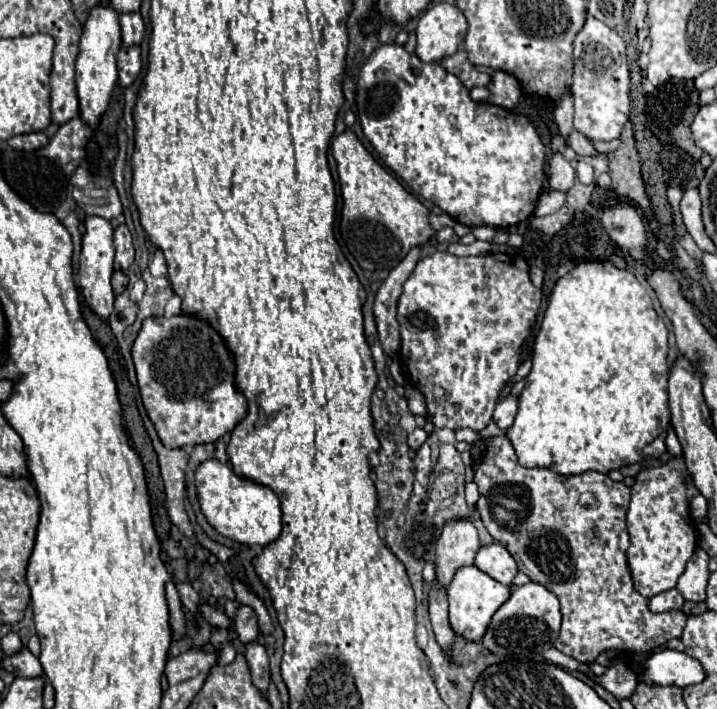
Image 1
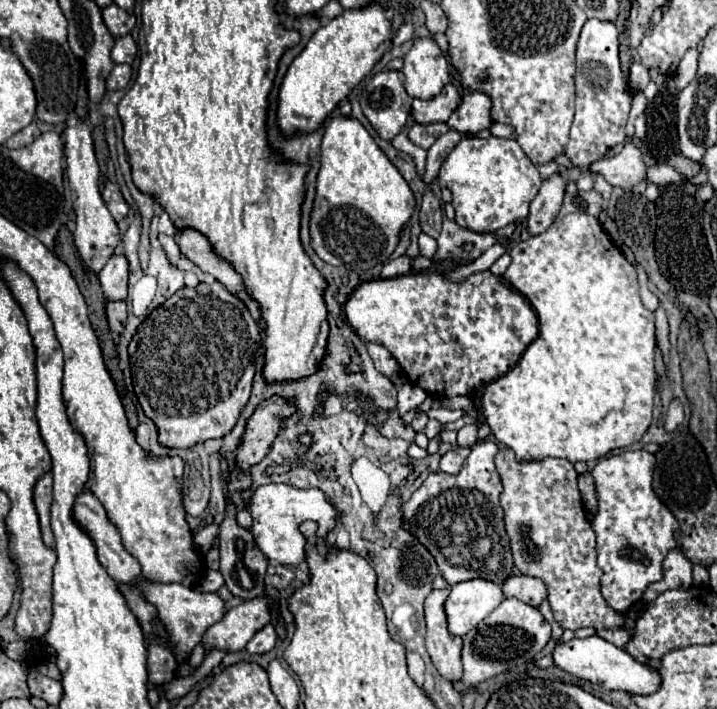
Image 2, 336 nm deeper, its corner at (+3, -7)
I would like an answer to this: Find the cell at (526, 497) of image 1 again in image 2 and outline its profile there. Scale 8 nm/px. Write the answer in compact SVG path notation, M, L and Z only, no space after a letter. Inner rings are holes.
M501 448L495 456L495 468L503 484L499 502L505 514L515 568L525 576L545 582L547 600L559 626L563 630L587 626L595 630L625 628L623 612L613 610L601 594L603 570L597 566L597 540L583 510L577 488L579 474L573 464L559 458L519 464L513 450Z

